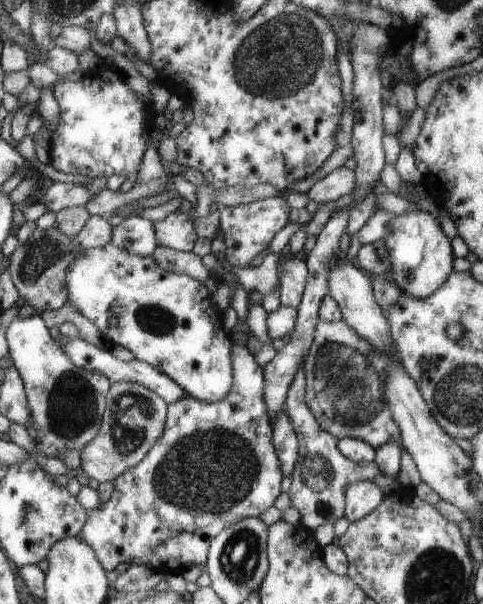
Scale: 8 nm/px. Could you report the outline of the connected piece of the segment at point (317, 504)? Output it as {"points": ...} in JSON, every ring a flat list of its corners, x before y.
{"points":[[299,363,299,369,295,371,289,389,287,389,284,400,285,413,292,422,296,438,299,439,299,456,293,467,291,487,289,497,291,497,290,507,294,507,299,512,299,524,307,529,315,530,325,523,335,523,344,516,343,491,349,483,355,481,373,480,376,475,382,475,379,467,375,465,374,459,371,461,353,462,339,454,336,449,335,437,319,428,319,423,315,420,313,413,307,407,304,399,305,379]]}

